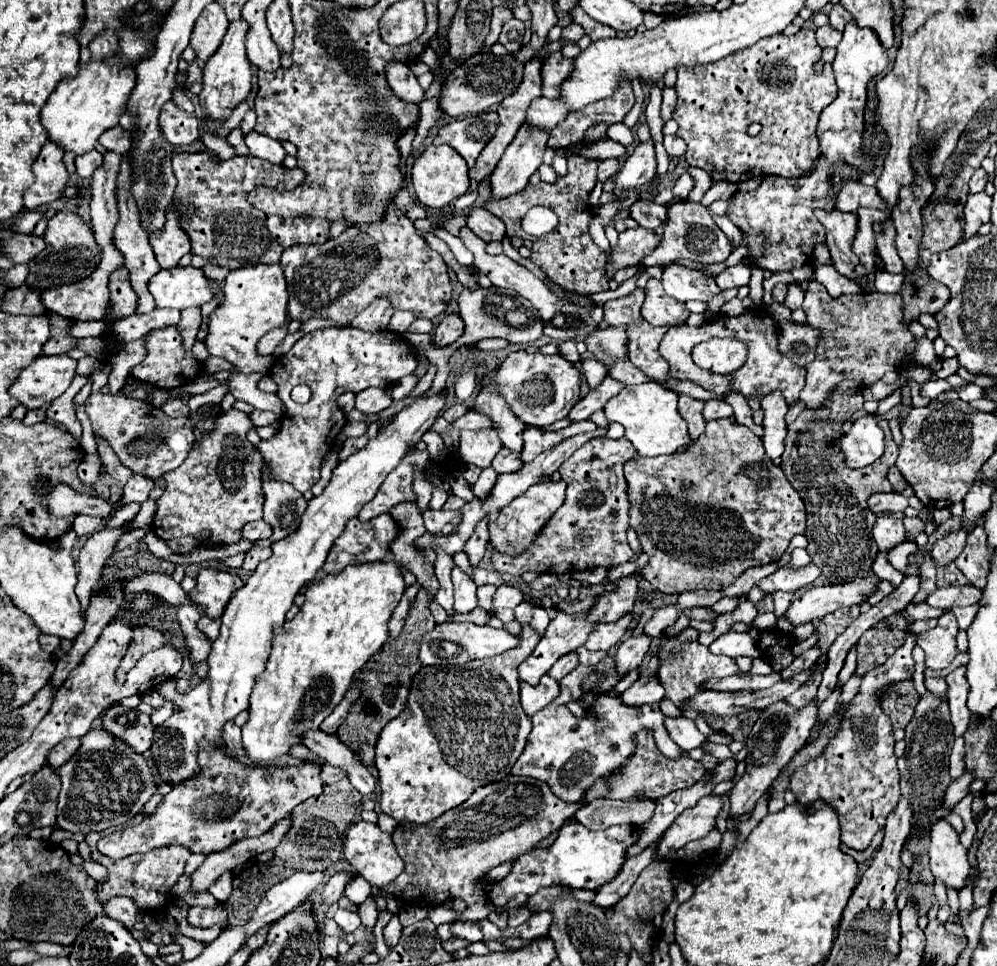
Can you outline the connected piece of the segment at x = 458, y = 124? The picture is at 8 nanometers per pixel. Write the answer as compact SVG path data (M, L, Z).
M496 112L458 118L440 128L438 136L434 138L434 144L450 144L468 162L468 168L472 168L484 146L492 140L496 128L498 128Z

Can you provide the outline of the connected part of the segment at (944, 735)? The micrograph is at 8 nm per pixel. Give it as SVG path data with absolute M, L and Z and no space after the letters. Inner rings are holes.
M926 692L914 712L914 720L906 726L906 752L902 758L898 758L898 770L900 770L900 786L902 796L906 796L912 802L914 816L920 816L920 812L928 812L940 796L944 796L944 788L952 782L952 776L948 772L948 758L954 744L954 730L950 722L948 702L944 698L938 698L930 692Z

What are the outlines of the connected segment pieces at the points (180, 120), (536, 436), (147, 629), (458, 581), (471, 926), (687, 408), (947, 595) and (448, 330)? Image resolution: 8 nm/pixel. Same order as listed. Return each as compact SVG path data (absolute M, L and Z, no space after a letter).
M168 102L160 112L160 130L172 144L190 144L200 136L200 120Z
M584 420L584 422L576 422L570 424L566 428L560 428L556 432L544 432L540 428L526 428L524 430L524 450L522 450L522 460L524 462L532 462L538 454L542 454L544 450L554 448L556 444L580 434L580 432L592 432L592 428L596 428L594 422Z
M140 624L136 630L134 630L134 638L132 638L132 644L130 644L130 650L128 654L124 656L124 660L120 662L120 668L116 670L116 678L118 682L124 680L126 672L136 664L136 660L150 652L150 650L156 650L160 646L166 644L166 636L164 632L160 632L156 626L152 624Z
M458 568L452 570L452 582L454 582L454 612L468 614L478 606L476 596L476 584Z
M452 922L450 924L450 932L458 938L466 938L468 942L478 942L482 940L482 932L480 932L480 924L478 922Z
M680 396L678 400L678 412L680 416L686 420L688 424L688 438L690 442L698 440L698 436L704 432L704 418L702 418L702 402L700 400L694 400L690 396Z
M972 584L966 586L944 586L932 592L926 598L926 604L932 608L942 608L942 610L952 610L956 606L968 606L976 604L980 600L980 590L974 588Z
M448 314L440 320L434 332L434 342L438 346L450 346L462 336L462 332L464 332L464 322L460 320L460 314Z

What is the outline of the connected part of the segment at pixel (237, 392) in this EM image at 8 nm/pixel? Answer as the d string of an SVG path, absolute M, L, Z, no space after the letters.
M261 373L254 374L230 374L230 392L236 400L244 400L248 402L250 406L254 408L260 408L260 410L270 410L270 412L276 412L276 416L282 416L282 404L280 404L280 398L276 394L268 394L268 392L262 392L256 384L258 380L262 378Z

